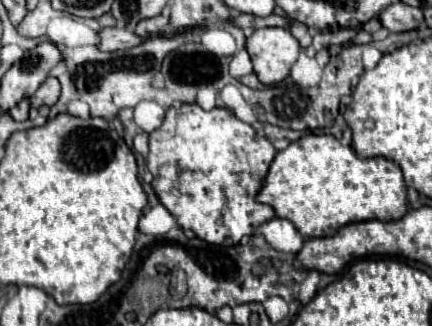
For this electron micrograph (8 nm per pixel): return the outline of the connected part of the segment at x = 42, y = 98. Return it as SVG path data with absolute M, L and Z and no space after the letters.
M46 78L46 82L36 90L36 94L30 98L34 108L40 108L42 104L46 106L54 106L58 102L60 96L60 82L56 78Z

